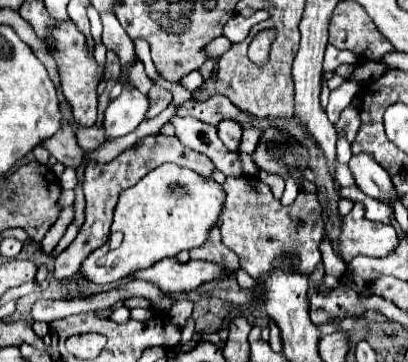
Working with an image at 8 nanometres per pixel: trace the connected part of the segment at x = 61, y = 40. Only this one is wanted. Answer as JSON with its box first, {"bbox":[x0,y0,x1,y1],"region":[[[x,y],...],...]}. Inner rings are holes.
{"bbox":[51,22,103,126],"region":[[[73,22],[57,24],[57,30],[53,30],[53,38],[57,40],[57,48],[51,54],[55,56],[59,66],[63,94],[73,106],[73,118],[83,126],[93,126],[97,118],[97,84],[103,76],[103,70],[99,70],[97,62],[89,58],[85,48],[85,36],[73,26]]]}

